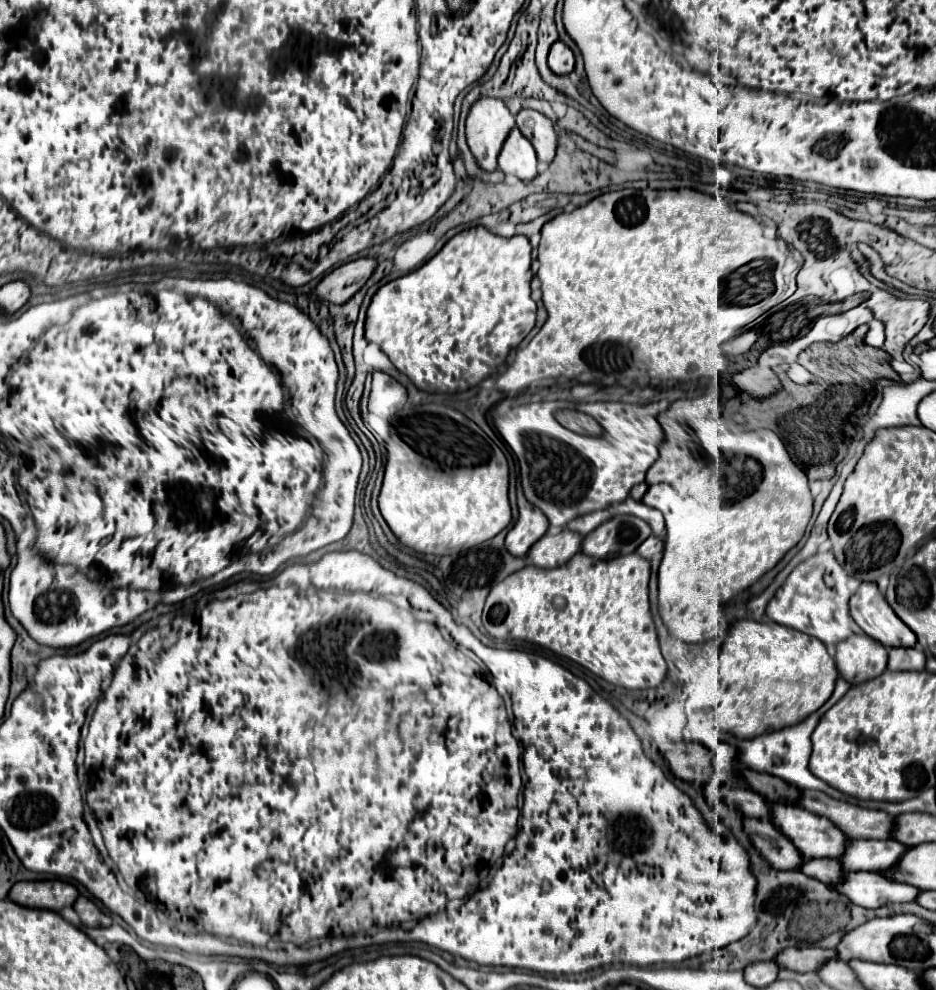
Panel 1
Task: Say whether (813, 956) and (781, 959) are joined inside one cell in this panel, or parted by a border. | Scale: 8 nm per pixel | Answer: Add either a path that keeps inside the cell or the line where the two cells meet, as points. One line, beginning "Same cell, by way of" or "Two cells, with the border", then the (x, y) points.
Same cell, by way of (797, 956)

